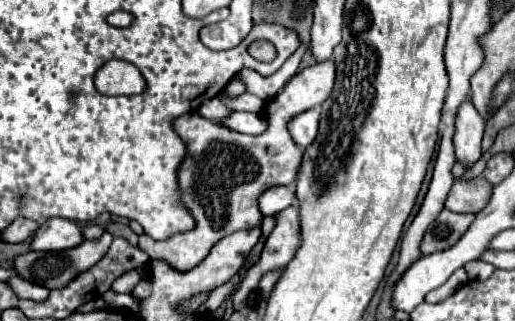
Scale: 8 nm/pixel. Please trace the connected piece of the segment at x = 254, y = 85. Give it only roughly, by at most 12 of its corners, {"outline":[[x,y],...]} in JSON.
{"outline":[[310,42],[271,76],[241,70],[247,90],[271,100],[297,72]]}

